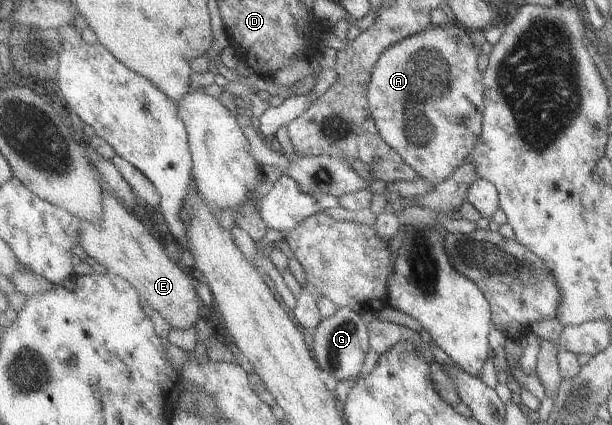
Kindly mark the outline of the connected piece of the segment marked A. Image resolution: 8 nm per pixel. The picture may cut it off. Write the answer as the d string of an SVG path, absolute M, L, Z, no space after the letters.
M449 23L424 29L387 49L371 78L370 105L382 136L405 158L417 176L436 186L469 158L482 130L484 85L477 68L481 46L474 45L467 29Z

